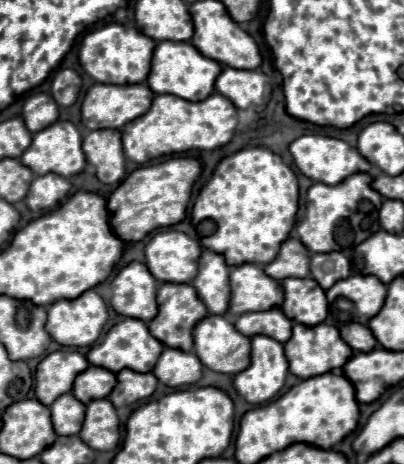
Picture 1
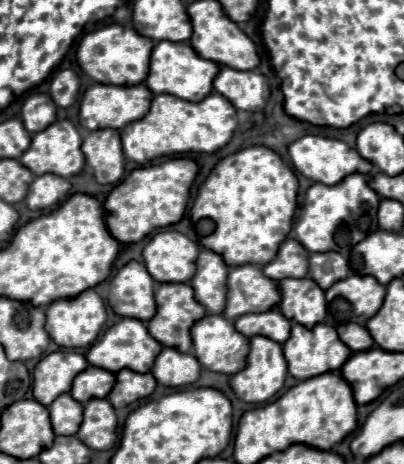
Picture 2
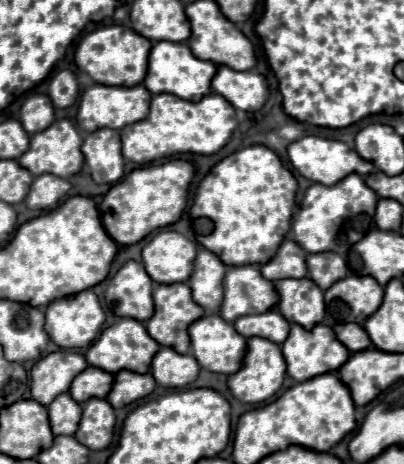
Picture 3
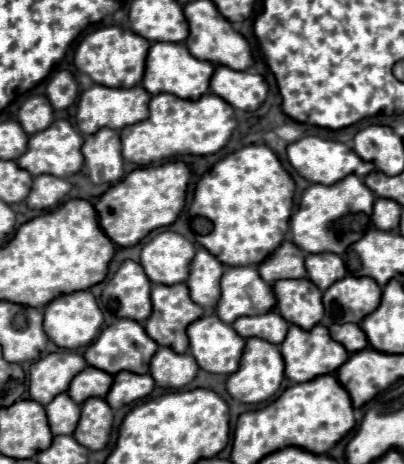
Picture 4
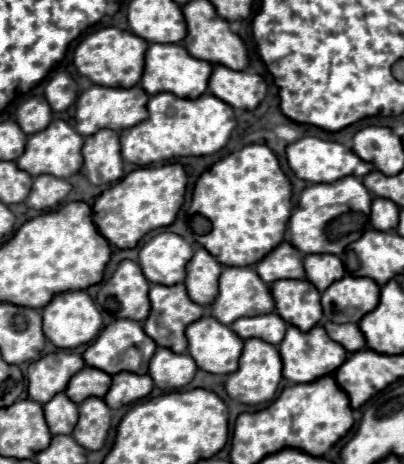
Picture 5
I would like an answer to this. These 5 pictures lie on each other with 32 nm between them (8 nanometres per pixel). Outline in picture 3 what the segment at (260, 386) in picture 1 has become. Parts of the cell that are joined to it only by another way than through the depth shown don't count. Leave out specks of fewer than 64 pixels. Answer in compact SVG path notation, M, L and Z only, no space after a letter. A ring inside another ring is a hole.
M254 336L248 340L248 354L244 358L244 366L228 378L228 386L238 400L248 402L248 404L260 404L272 398L280 390L284 376L286 376L286 362L284 362L280 346L266 338Z

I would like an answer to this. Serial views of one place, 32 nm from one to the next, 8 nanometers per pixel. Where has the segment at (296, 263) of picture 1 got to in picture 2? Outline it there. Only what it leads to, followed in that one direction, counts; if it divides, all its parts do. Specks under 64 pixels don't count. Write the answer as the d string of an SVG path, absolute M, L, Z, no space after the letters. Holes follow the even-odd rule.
M294 238L282 242L278 256L264 266L264 274L272 280L306 278L308 276L308 250Z

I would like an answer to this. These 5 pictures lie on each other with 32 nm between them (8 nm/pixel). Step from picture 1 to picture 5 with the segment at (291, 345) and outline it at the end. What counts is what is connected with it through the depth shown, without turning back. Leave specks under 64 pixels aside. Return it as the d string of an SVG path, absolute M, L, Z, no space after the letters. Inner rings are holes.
M320 324L314 326L314 328L308 330L308 332L298 330L296 326L288 326L288 332L286 332L284 340L280 342L278 350L280 350L282 362L284 362L284 378L290 380L290 382L296 382L296 384L314 382L314 380L320 378L320 376L334 374L334 372L340 368L340 364L348 358L348 352L346 352L340 344L336 344L336 342L326 334L326 330L324 330Z

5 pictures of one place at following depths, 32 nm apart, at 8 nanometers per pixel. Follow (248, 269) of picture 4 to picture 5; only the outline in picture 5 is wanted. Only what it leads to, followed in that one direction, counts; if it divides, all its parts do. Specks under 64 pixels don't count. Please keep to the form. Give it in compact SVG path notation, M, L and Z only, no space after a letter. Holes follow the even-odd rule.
M224 268L218 298L210 306L212 316L230 326L242 316L258 316L272 310L274 298L270 286L260 280L254 268Z

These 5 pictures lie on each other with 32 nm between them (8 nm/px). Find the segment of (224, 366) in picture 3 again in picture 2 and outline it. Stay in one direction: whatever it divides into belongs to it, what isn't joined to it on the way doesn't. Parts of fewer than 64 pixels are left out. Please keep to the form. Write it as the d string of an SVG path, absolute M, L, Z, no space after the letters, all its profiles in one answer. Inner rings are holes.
M206 314L192 326L192 340L194 340L194 356L200 364L212 372L222 374L236 374L246 366L246 356L250 350L250 340L236 332L234 324L226 320L222 314Z

